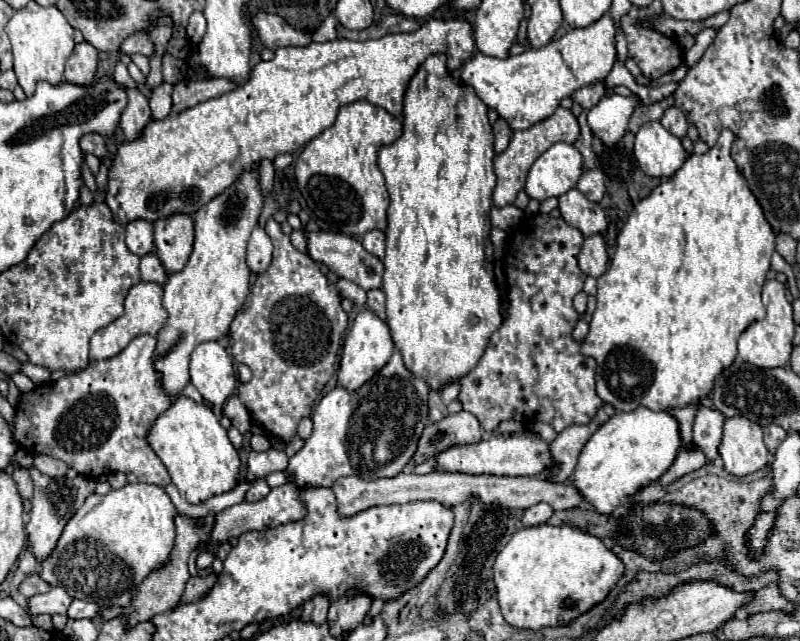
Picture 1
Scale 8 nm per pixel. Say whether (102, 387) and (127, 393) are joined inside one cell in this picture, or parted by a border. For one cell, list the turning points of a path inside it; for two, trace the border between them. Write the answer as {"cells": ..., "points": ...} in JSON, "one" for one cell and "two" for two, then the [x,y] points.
{"cells":"one","points":[[127,392]]}

